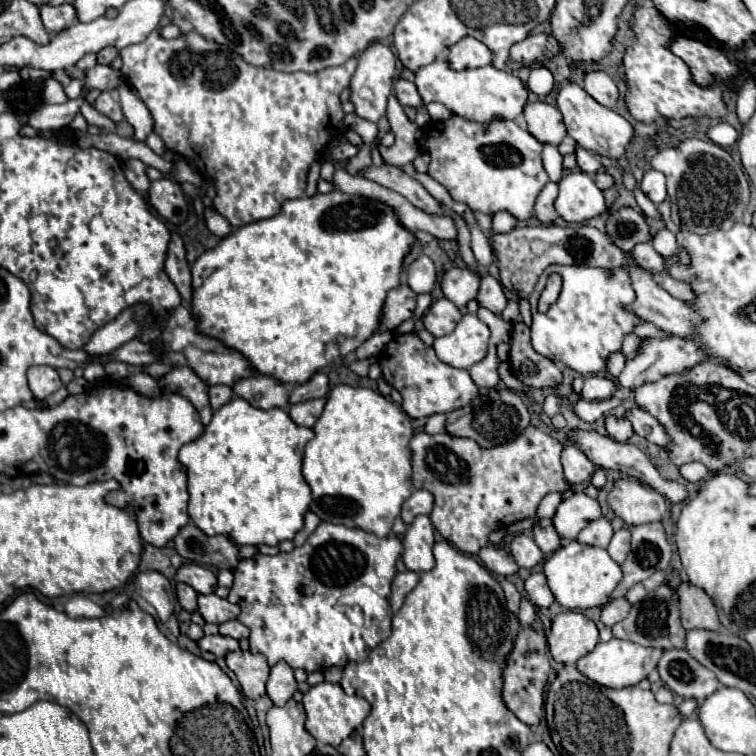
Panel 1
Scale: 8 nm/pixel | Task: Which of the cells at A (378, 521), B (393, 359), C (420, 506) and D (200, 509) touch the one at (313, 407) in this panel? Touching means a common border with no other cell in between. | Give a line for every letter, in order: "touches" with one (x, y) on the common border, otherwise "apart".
A: touches (320, 412)
B: apart
C: apart
D: touches (294, 421)

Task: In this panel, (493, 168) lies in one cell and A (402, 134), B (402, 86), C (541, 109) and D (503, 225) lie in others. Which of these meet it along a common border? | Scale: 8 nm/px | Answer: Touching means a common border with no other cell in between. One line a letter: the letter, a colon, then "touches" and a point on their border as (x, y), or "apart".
A: touches (421, 138)
B: apart
C: touches (533, 135)
D: touches (507, 211)

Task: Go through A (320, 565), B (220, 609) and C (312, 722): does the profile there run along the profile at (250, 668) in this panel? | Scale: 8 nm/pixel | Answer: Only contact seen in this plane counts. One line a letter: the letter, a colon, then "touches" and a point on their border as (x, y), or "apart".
A: touches (262, 655)
B: apart
C: apart

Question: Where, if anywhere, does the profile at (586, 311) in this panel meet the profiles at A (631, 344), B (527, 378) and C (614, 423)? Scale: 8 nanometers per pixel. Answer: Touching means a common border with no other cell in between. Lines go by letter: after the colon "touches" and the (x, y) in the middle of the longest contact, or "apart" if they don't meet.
A: touches (623, 339)
B: touches (538, 352)
C: apart

